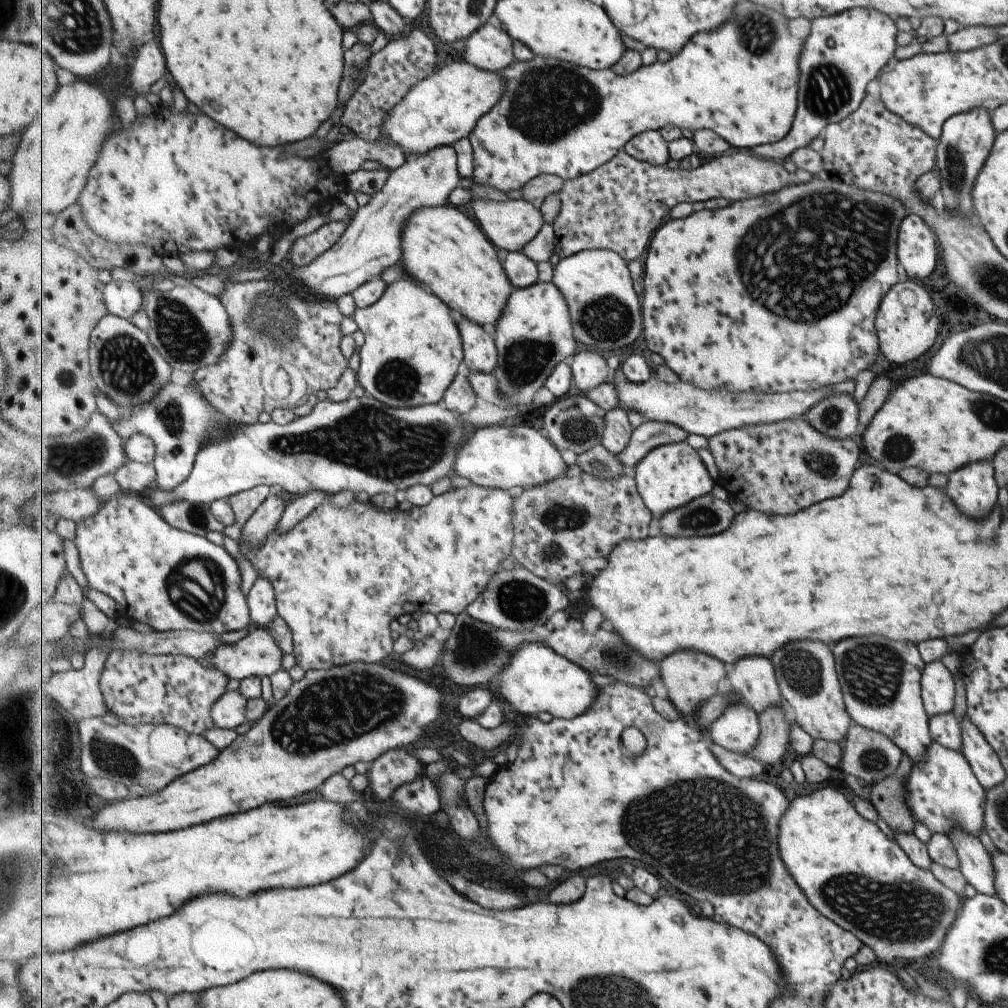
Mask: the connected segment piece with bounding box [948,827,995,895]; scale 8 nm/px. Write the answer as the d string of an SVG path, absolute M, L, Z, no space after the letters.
M957 827L948 832L948 837L959 861L959 872L966 882L977 893L995 895L990 856L979 839Z

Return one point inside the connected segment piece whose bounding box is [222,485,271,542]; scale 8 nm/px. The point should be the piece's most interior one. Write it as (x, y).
(247, 503)

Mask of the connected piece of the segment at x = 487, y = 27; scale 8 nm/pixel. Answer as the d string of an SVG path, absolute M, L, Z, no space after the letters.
M489 21L466 40L463 59L480 69L502 72L516 60L514 40L496 21Z

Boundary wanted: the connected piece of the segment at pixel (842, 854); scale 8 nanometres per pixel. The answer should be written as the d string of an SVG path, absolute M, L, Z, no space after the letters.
M821 787L794 798L780 826L783 826L783 842L779 842L782 859L808 901L843 930L855 934L873 950L876 958L891 968L894 958L911 961L937 952L960 909L959 896L943 886L930 869L915 866L895 841L887 838L874 822L859 815L841 792Z

